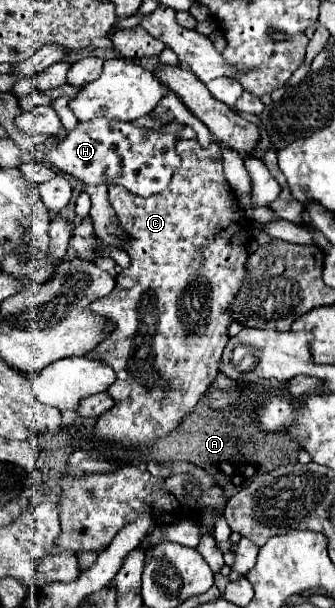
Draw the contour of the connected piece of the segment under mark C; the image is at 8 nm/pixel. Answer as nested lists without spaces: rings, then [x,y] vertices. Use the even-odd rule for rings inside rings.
[[[192,139],[178,141],[176,153],[182,157],[182,165],[174,171],[166,191],[142,199],[130,195],[124,187],[110,185],[108,189],[120,227],[130,235],[130,239],[124,241],[124,249],[132,263],[116,277],[114,291],[90,305],[94,313],[112,319],[116,331],[86,357],[110,365],[116,373],[116,383],[108,393],[114,395],[118,403],[106,415],[98,417],[94,435],[124,445],[142,445],[166,437],[210,389],[210,383],[220,373],[220,355],[228,343],[226,327],[232,323],[228,313],[230,303],[246,277],[244,265],[248,253],[244,245],[248,243],[246,235],[252,223],[238,207],[236,195],[224,177],[220,147],[210,143],[208,149],[202,149],[200,143]]]

